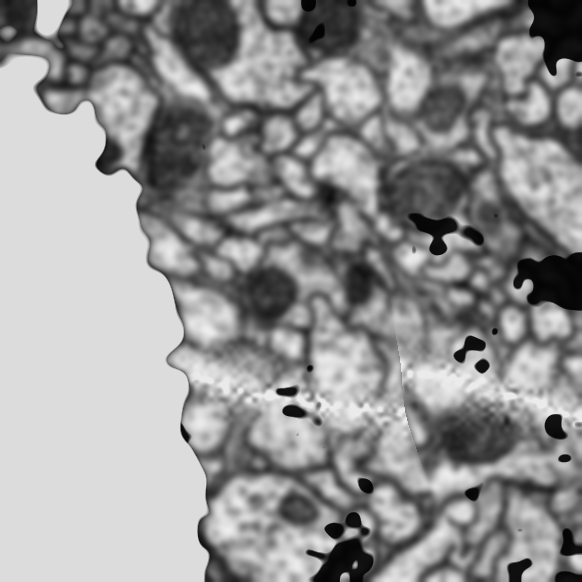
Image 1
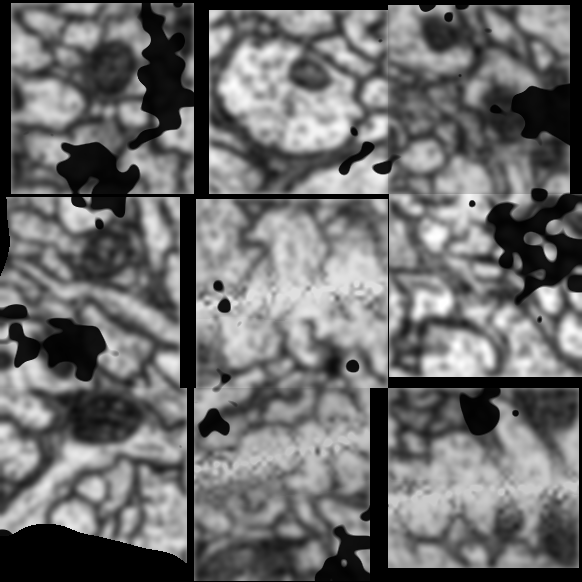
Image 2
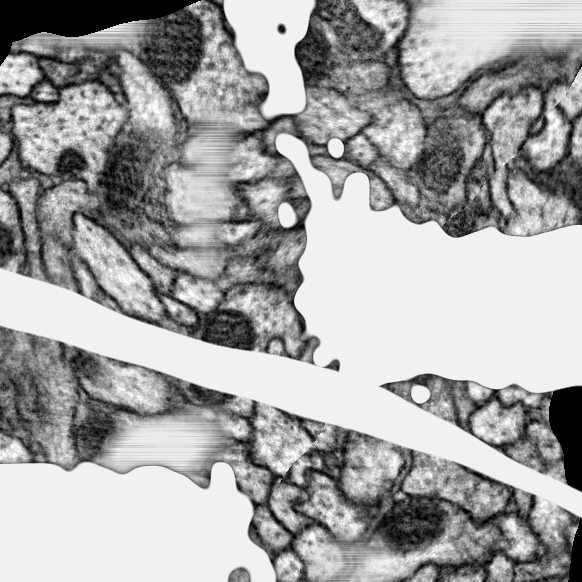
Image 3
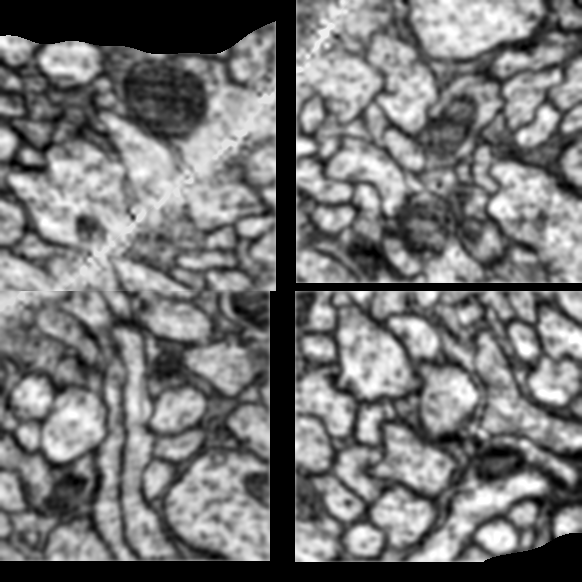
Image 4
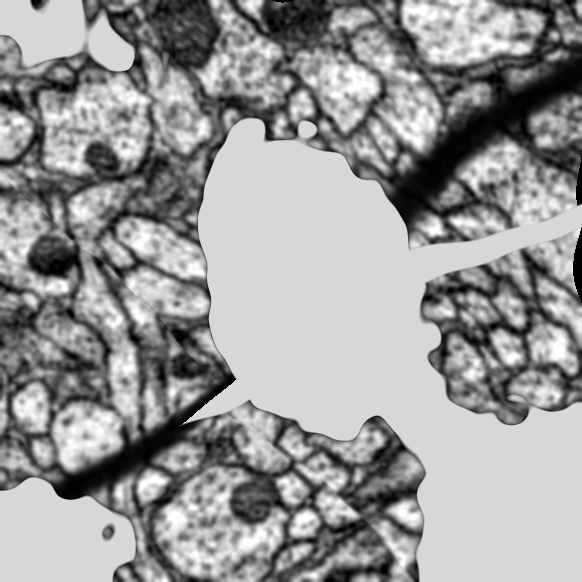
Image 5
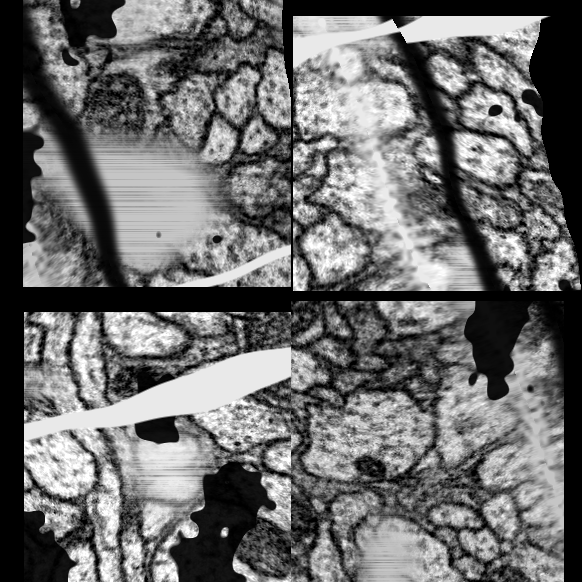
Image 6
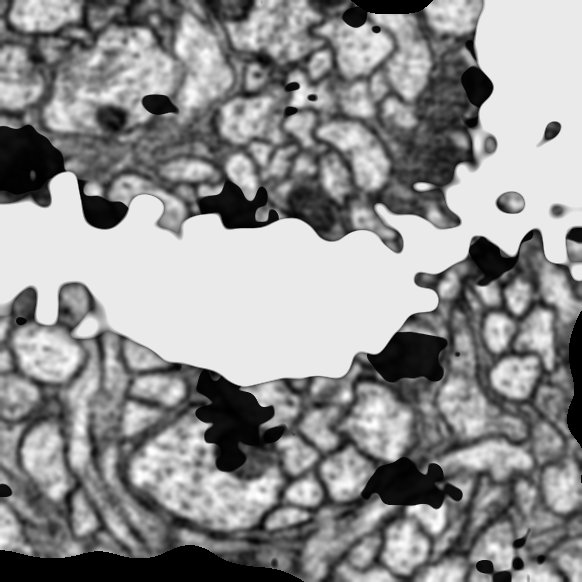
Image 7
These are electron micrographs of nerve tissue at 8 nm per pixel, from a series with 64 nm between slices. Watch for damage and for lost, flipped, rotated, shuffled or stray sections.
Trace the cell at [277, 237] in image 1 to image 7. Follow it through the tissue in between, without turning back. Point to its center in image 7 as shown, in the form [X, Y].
[281, 163]

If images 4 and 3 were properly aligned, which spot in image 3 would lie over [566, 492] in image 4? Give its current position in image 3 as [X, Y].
[472, 554]

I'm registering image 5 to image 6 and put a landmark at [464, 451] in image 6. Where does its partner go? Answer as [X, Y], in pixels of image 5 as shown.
[192, 151]

